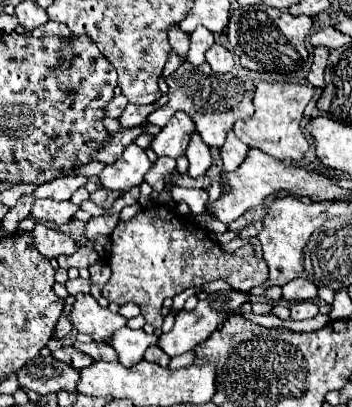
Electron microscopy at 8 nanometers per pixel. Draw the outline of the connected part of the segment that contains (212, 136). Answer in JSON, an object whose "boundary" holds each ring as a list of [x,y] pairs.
{"boundary":[[[188,62],[180,64],[178,70],[166,78],[166,84],[168,84],[168,98],[170,100],[166,106],[152,112],[148,116],[148,122],[156,124],[156,126],[164,126],[178,110],[182,110],[188,116],[196,118],[196,130],[208,146],[220,148],[226,140],[226,134],[232,130],[234,122],[248,119],[254,114],[252,94],[246,90],[244,82],[238,80],[232,72],[214,74],[206,62],[200,66],[192,66]]]}

